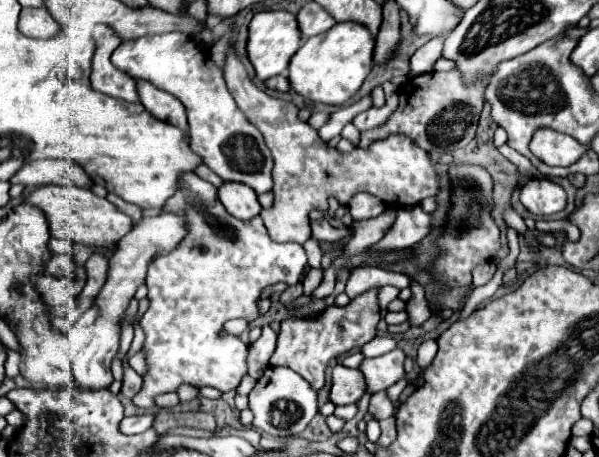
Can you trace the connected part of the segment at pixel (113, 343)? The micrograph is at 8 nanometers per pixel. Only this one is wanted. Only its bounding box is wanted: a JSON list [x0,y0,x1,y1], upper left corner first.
[72,212,186,390]

